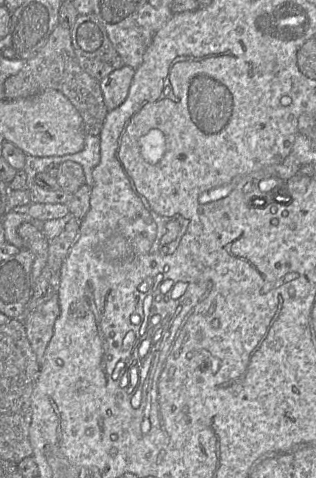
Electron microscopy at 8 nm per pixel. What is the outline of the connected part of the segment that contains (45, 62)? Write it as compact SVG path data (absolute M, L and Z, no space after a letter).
M57 25L45 45L37 54L27 60L24 67L4 82L4 99L28 98L54 89L66 96L77 109L83 120L84 131L88 135L100 135L108 109L100 86L100 81L85 72L78 63L72 40L71 30Z

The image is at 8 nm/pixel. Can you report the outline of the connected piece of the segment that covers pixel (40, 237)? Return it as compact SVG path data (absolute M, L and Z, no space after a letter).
M24 222L19 226L18 234L23 240L24 249L29 250L34 256L31 270L33 288L43 268L47 265L49 240L41 230L29 222Z

